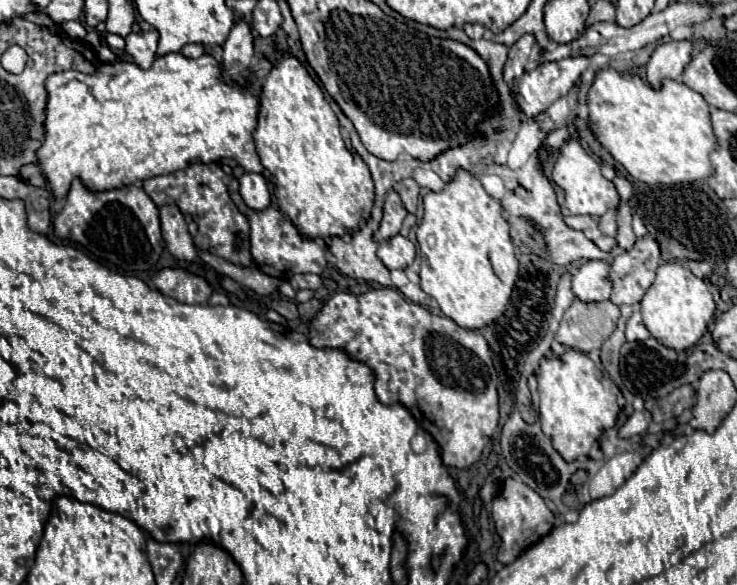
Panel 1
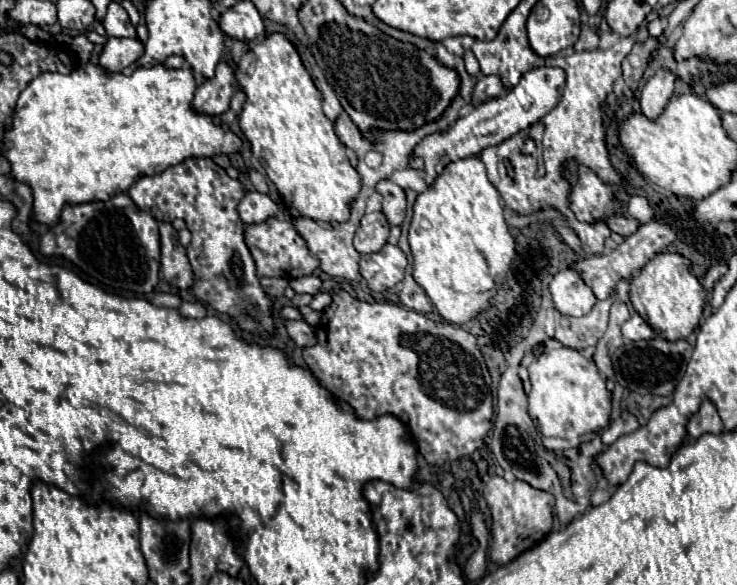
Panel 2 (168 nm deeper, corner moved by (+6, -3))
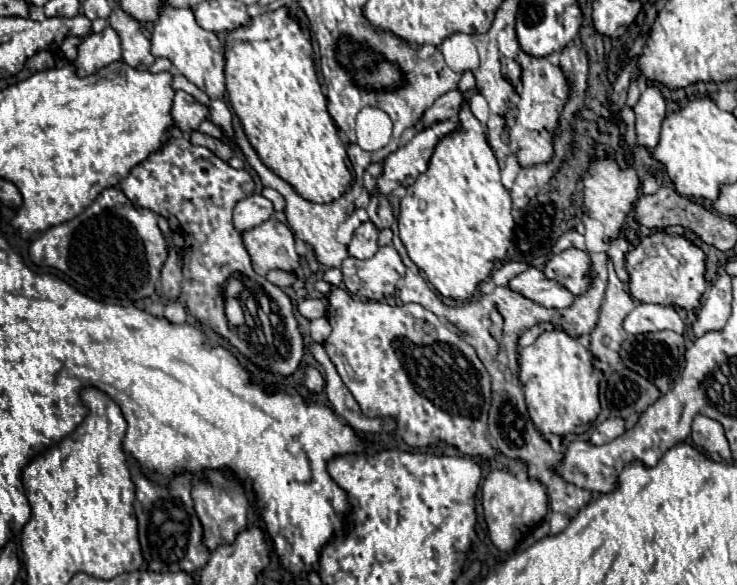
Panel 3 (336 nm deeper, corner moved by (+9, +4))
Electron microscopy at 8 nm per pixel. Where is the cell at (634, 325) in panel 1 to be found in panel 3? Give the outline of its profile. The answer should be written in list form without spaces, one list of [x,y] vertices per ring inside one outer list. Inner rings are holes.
[[[636,304],[636,308],[624,320],[624,330],[630,334],[646,334],[660,330],[674,330],[682,334],[684,322],[674,308],[660,304]]]

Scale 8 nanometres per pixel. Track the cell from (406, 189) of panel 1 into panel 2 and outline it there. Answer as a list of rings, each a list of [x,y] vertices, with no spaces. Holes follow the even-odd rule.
[[[389,179],[379,181],[375,189],[383,197],[381,211],[387,217],[389,225],[401,225],[405,219],[405,193],[403,193],[403,189]]]

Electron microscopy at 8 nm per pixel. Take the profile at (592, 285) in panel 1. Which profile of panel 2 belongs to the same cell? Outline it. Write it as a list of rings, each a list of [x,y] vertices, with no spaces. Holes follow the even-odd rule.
[[[571,267],[559,271],[549,283],[549,293],[553,305],[559,313],[571,317],[583,317],[591,311],[593,303],[597,303],[593,291],[581,283],[581,277]]]

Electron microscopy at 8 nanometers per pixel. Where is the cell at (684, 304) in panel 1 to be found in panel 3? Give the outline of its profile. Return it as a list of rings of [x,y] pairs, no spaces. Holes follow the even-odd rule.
[[[654,232],[644,236],[638,246],[626,254],[626,270],[630,274],[628,288],[632,298],[646,304],[666,304],[682,310],[700,306],[704,294],[704,252],[684,236],[668,236]]]

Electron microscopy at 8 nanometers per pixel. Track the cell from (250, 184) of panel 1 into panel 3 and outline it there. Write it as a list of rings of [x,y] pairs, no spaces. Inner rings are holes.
[[[250,194],[234,206],[234,226],[244,232],[250,230],[274,214],[274,206],[262,194]]]

